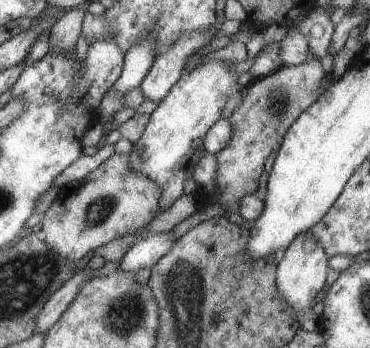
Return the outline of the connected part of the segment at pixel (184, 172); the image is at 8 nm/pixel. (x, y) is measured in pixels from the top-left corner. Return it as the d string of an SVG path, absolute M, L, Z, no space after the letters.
M208 60L207 63L184 72L166 98L163 98L152 111L142 136L133 144L128 154L130 166L138 174L153 179L162 188L162 211L168 210L184 194L184 182L193 176L197 162L207 153L204 145L205 134L222 119L222 108L226 108L228 92L232 92L230 88L237 85L240 77L232 67L232 62L226 60Z

